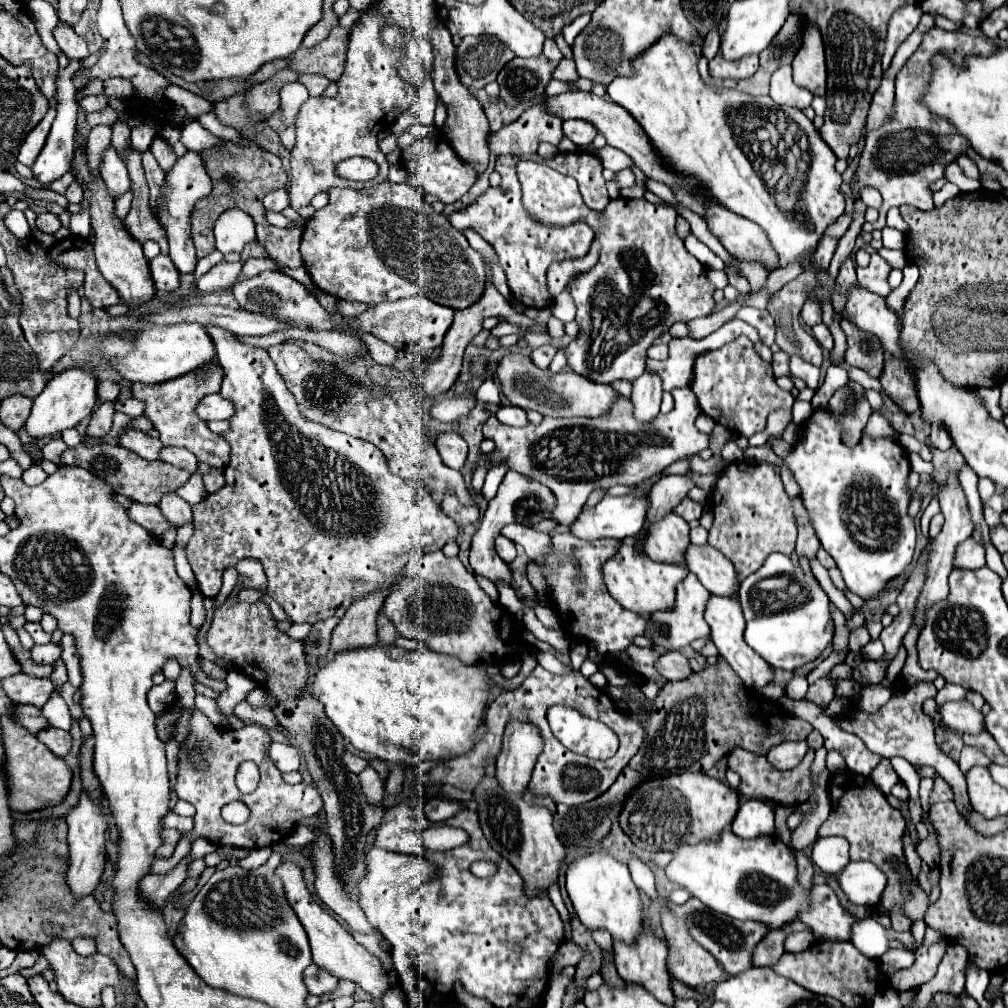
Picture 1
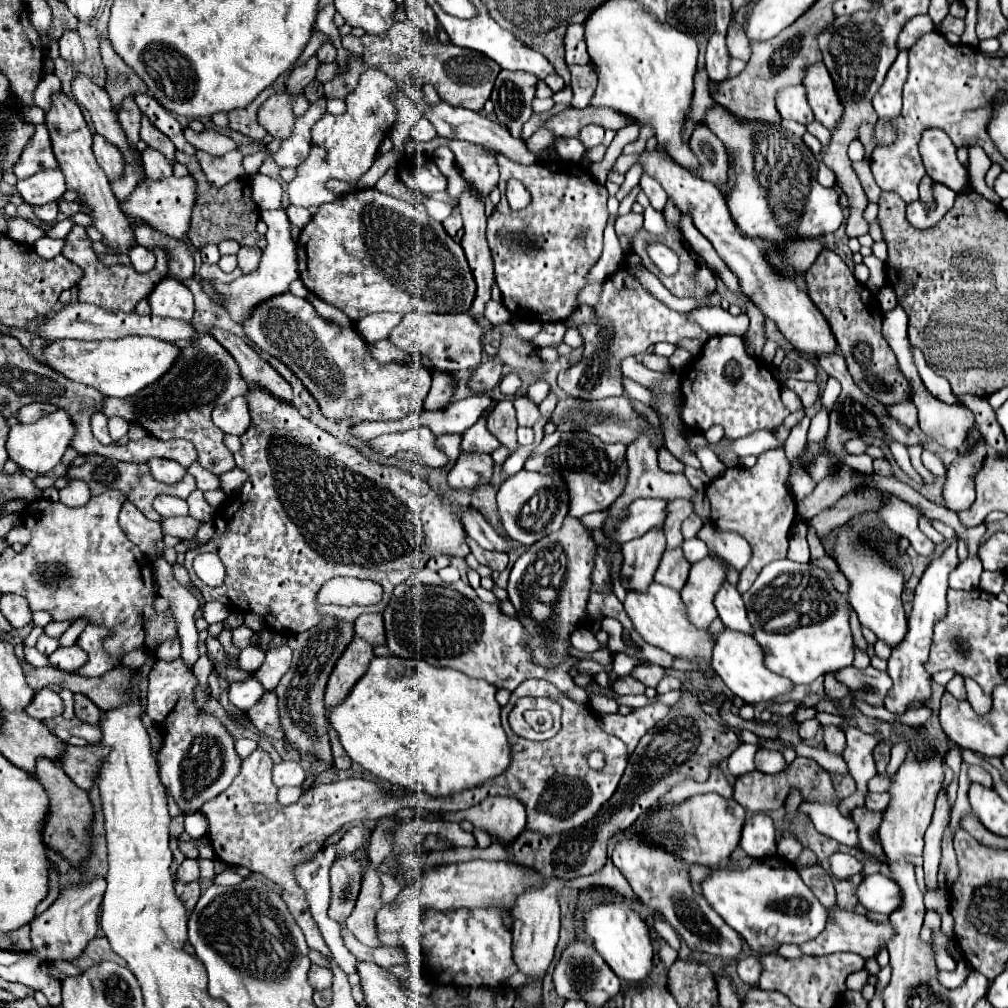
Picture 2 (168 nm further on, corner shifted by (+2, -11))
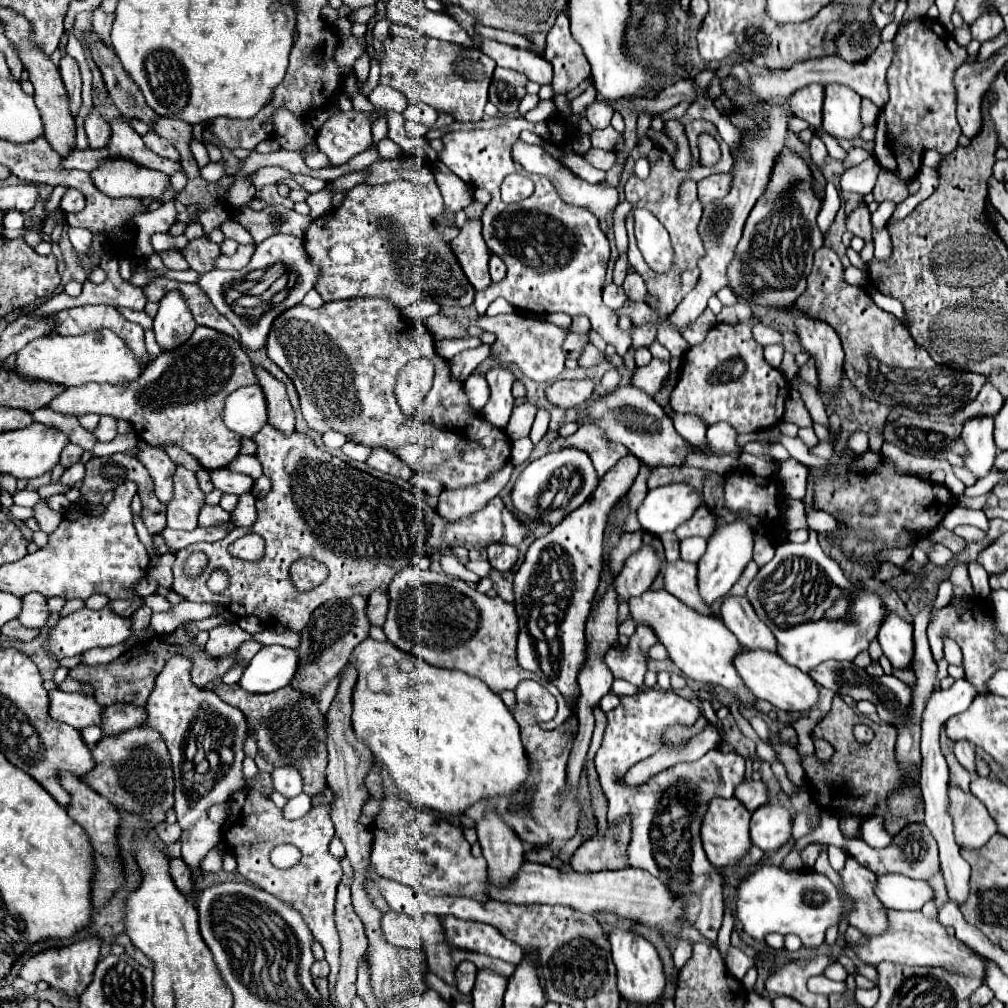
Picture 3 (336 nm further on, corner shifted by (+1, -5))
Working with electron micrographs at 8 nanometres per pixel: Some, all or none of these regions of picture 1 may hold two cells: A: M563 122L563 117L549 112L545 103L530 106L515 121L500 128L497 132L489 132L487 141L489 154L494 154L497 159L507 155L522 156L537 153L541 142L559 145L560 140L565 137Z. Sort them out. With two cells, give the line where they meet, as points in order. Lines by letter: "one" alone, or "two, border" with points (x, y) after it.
A: one

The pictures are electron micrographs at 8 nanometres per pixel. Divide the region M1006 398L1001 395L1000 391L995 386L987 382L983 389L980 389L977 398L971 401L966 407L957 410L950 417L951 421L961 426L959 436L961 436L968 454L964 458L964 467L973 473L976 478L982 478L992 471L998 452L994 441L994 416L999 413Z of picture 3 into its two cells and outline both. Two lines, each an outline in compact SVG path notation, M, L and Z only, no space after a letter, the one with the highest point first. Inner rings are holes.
M987 382L983 389L980 389L977 398L971 401L966 407L957 410L950 417L951 421L961 426L967 419L979 416L995 416L1005 403L1006 398L1001 395L995 386Z
M994 416L967 419L960 427L959 436L968 450L964 467L976 478L988 475L998 452L994 441Z

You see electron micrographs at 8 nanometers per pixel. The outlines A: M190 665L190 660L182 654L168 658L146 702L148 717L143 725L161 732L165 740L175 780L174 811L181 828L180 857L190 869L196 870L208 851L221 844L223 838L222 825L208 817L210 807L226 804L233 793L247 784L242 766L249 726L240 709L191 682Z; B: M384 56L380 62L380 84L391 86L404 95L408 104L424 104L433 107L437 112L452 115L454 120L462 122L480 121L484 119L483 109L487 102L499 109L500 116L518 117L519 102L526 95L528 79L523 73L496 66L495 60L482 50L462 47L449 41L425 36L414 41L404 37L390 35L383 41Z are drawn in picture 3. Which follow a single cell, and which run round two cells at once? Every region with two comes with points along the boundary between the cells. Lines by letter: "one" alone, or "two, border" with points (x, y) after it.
A: one
B: two, border (496, 66), (488, 84), (488, 100)

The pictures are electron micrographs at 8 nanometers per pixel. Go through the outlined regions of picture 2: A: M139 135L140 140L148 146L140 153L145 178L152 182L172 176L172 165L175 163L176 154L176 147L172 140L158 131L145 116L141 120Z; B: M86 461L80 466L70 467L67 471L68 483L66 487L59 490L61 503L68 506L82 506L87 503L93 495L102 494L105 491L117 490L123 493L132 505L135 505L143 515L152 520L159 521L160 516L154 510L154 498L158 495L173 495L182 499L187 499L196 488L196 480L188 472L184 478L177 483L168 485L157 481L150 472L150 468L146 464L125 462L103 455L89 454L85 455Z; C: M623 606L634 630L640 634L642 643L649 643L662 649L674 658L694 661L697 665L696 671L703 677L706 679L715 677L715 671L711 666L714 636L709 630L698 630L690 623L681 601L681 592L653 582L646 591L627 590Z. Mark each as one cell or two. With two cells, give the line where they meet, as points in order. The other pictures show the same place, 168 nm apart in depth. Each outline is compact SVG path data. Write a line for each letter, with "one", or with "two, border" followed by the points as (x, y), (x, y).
A: two, border (148, 147), (150, 146), (158, 150), (172, 164)
B: two, border (68, 478), (82, 480), (91, 495)
C: one

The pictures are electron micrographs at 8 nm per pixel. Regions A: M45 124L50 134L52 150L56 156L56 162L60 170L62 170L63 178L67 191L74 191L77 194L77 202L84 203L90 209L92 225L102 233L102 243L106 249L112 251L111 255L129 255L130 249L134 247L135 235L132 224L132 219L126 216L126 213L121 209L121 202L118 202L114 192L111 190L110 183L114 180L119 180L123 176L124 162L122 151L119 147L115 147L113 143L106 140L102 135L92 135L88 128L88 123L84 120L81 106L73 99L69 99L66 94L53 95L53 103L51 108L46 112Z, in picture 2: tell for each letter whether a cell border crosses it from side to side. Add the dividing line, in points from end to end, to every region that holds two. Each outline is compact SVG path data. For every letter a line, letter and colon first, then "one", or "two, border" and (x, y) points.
A: two, border (93, 135), (91, 151), (98, 166), (110, 182)

